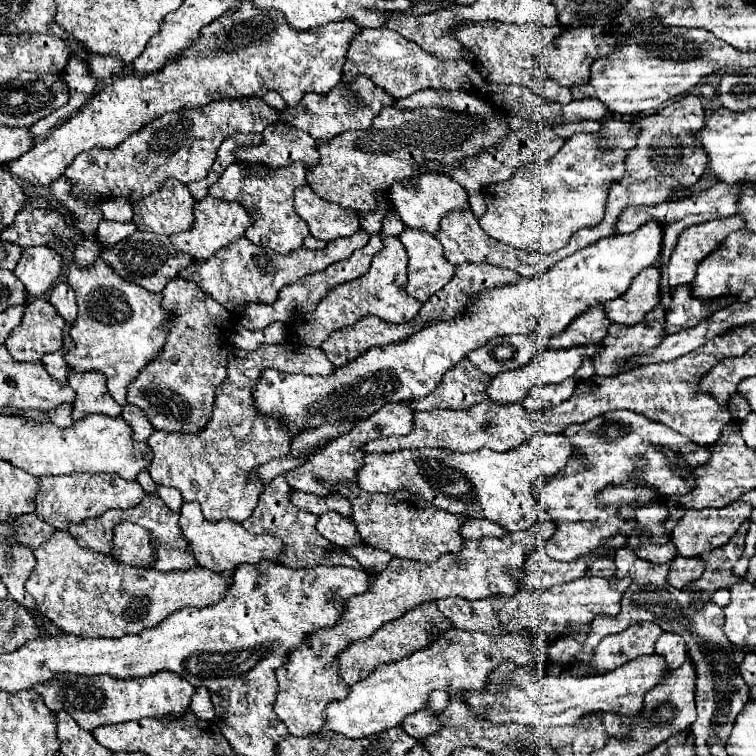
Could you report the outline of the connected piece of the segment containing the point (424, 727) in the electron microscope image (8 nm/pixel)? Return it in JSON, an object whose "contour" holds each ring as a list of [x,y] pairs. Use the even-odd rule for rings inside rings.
{"contour":[[[424,710],[424,712],[414,712],[412,716],[406,716],[402,720],[402,728],[416,740],[424,740],[426,736],[434,734],[438,728],[440,728],[440,722],[436,718],[434,712],[430,710]]]}

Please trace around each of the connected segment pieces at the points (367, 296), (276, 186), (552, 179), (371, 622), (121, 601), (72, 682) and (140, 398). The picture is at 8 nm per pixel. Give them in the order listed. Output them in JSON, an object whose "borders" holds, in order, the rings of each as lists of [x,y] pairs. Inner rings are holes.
{"borders":[[[[386,236],[384,238],[384,250],[376,254],[376,258],[372,260],[372,266],[368,270],[368,274],[364,274],[362,278],[350,280],[348,284],[340,284],[336,288],[332,288],[316,306],[314,312],[308,312],[300,318],[296,318],[290,324],[290,336],[294,342],[318,348],[330,332],[340,330],[344,326],[350,326],[354,322],[358,322],[362,316],[374,314],[382,320],[388,320],[392,324],[404,324],[408,320],[412,320],[412,316],[416,316],[416,312],[420,310],[420,302],[410,298],[406,294],[406,266],[408,266],[408,258],[406,258],[406,250],[402,246],[402,242],[394,236]]],[[[234,162],[230,164],[218,182],[212,184],[208,190],[210,196],[238,202],[246,208],[246,212],[252,216],[252,226],[246,232],[246,238],[254,244],[260,244],[264,248],[270,248],[276,254],[292,254],[292,250],[298,250],[304,246],[304,238],[310,236],[308,224],[300,220],[300,216],[294,210],[294,190],[296,186],[306,184],[304,164],[288,164],[288,168],[268,168],[268,176],[252,176],[244,164]]],[[[610,116],[600,132],[568,138],[548,164],[518,168],[510,180],[484,188],[488,210],[478,220],[482,230],[512,248],[550,254],[564,248],[576,230],[598,226],[604,220],[608,190],[624,174],[628,148],[636,144],[632,124],[636,124],[634,116]]],[[[540,514],[534,528],[526,528],[522,532],[512,532],[502,540],[496,538],[480,538],[468,540],[466,548],[456,554],[440,556],[432,564],[424,564],[418,560],[392,558],[388,568],[380,574],[370,574],[370,588],[360,596],[352,596],[344,606],[344,616],[340,616],[338,624],[332,628],[322,628],[320,632],[312,632],[300,648],[294,648],[286,664],[276,670],[278,680],[278,698],[274,704],[276,716],[286,724],[292,736],[308,736],[318,732],[324,724],[324,708],[332,700],[342,700],[348,694],[348,684],[338,680],[338,664],[336,654],[340,654],[346,646],[356,640],[372,636],[382,624],[392,622],[406,614],[408,610],[424,604],[436,602],[448,596],[464,596],[468,600],[490,598],[498,594],[512,596],[516,592],[516,580],[508,576],[506,568],[520,568],[526,560],[526,550],[542,544],[554,534],[554,522],[548,514]]],[[[56,530],[48,538],[48,542],[34,550],[34,556],[36,566],[26,580],[26,592],[34,598],[36,608],[62,632],[82,638],[120,638],[126,634],[140,634],[144,628],[158,626],[162,620],[184,606],[204,608],[208,604],[214,604],[224,596],[234,576],[234,570],[226,574],[216,574],[202,566],[192,568],[192,572],[156,572],[150,568],[130,568],[108,558],[106,554],[92,552],[92,548],[80,548],[66,530]]],[[[156,672],[152,676],[132,680],[116,680],[110,676],[58,676],[52,682],[36,684],[34,690],[42,696],[44,704],[52,712],[68,712],[76,724],[88,732],[94,732],[98,726],[140,720],[146,716],[180,718],[186,714],[194,694],[194,686],[174,672]]],[[[172,278],[162,296],[162,306],[176,310],[176,318],[168,324],[170,334],[160,356],[146,364],[130,384],[128,404],[144,410],[154,430],[196,434],[212,418],[214,392],[226,378],[228,336],[232,332],[230,312],[204,294],[198,284],[184,278]]]]}

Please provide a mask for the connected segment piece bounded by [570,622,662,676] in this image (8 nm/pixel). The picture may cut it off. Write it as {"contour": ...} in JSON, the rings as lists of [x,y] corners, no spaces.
{"contour":[[[634,624],[624,632],[604,636],[596,646],[596,654],[586,664],[574,664],[570,668],[572,676],[590,676],[598,672],[610,672],[642,654],[654,652],[654,642],[662,634],[656,624]]]}

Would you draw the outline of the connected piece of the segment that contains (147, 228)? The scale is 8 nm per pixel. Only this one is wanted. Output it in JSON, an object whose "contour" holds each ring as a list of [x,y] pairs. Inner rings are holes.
{"contour":[[[164,180],[160,192],[152,192],[152,196],[144,196],[134,204],[134,224],[144,232],[180,234],[194,222],[192,204],[194,198],[186,184]]]}

